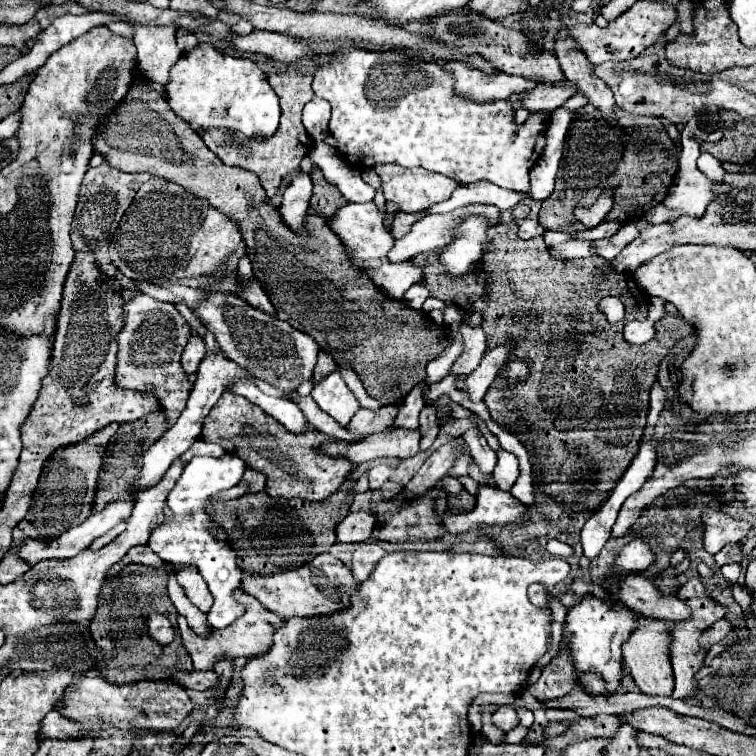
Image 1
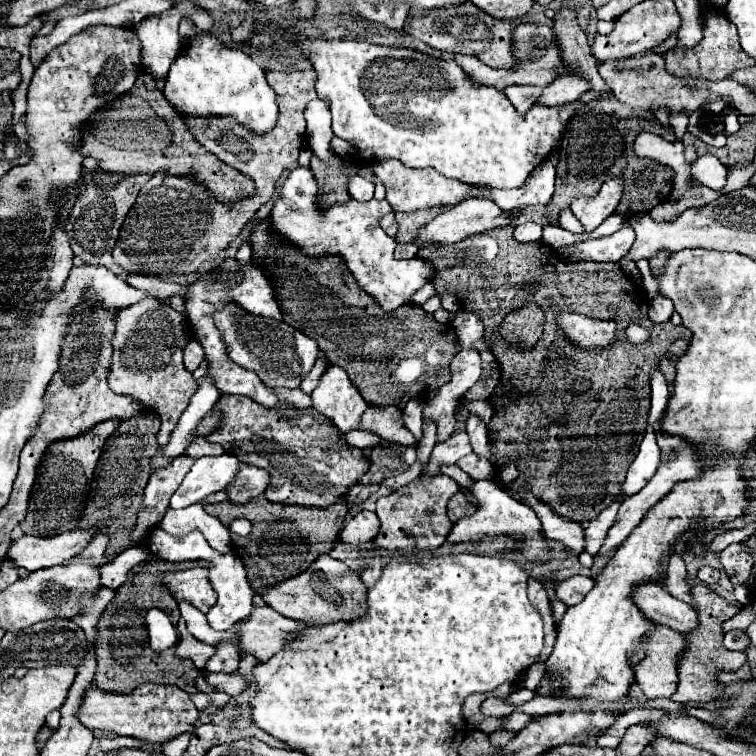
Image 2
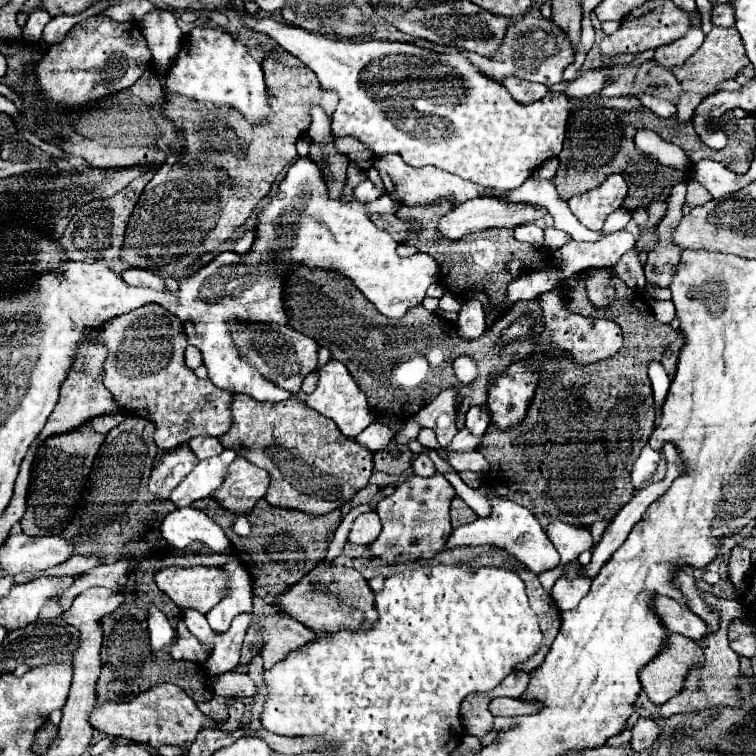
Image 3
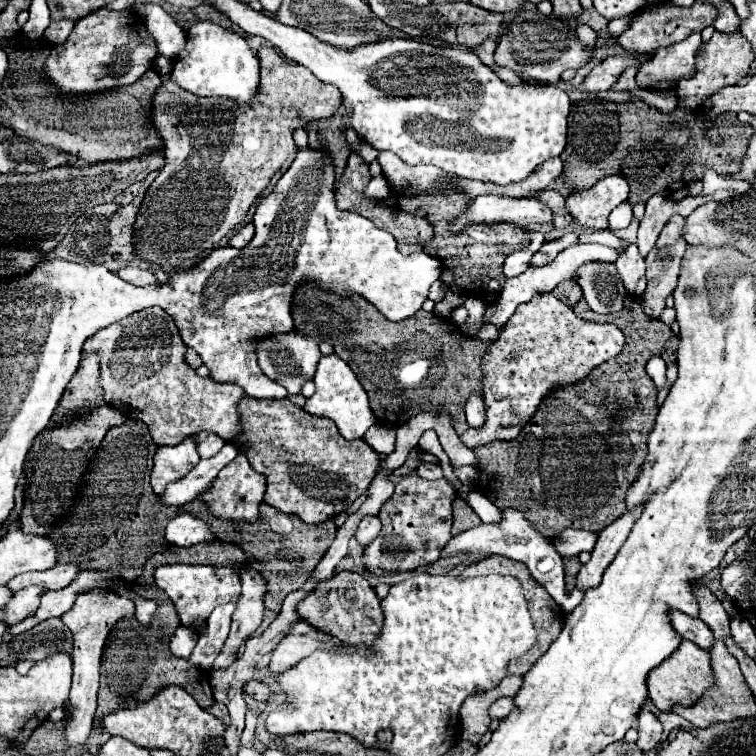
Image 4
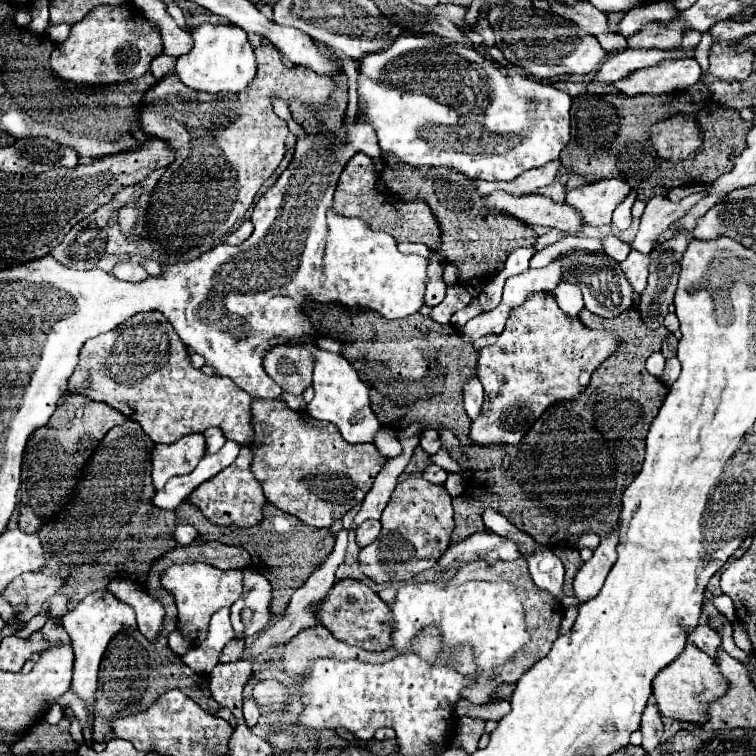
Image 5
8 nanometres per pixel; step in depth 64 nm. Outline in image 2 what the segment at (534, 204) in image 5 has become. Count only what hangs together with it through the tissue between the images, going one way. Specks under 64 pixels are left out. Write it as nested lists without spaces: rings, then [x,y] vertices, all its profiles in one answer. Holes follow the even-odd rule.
[[[470,198],[442,212],[430,224],[426,224],[420,236],[420,244],[422,242],[454,244],[472,234],[480,234],[492,228],[504,228],[512,224],[512,218],[520,214],[522,212],[512,214],[508,210],[502,210],[492,200],[486,198]]]

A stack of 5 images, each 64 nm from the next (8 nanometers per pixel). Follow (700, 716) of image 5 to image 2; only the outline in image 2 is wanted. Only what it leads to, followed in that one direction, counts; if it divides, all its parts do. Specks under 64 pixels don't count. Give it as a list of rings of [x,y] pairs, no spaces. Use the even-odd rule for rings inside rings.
[[[666,626],[656,630],[644,640],[646,658],[634,666],[636,682],[646,698],[670,698],[678,686],[678,662],[686,650],[686,636]]]

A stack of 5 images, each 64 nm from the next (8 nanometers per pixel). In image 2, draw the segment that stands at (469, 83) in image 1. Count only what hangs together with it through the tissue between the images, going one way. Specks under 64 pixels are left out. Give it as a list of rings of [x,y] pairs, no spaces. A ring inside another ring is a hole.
[[[534,22],[518,24],[512,32],[512,52],[516,60],[514,68],[492,68],[480,60],[466,60],[464,54],[456,56],[456,60],[458,64],[462,64],[462,68],[470,76],[474,76],[474,80],[478,80],[480,84],[492,84],[498,90],[506,90],[510,84],[546,86],[546,84],[552,84],[560,76],[560,70],[564,68],[556,32],[552,26],[546,26],[546,24],[534,24]]]

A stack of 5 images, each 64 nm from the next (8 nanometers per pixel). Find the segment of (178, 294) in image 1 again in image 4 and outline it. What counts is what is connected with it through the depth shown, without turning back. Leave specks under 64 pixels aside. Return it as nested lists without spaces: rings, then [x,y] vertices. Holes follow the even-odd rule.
[[[124,266],[116,274],[122,280],[126,280],[126,282],[130,282],[134,286],[146,286],[146,284],[156,284],[158,282],[150,270],[140,268],[140,266]],[[296,332],[292,334],[278,334],[278,336],[272,336],[272,338],[266,338],[266,340],[260,340],[256,344],[258,348],[258,364],[262,368],[262,372],[282,384],[290,394],[298,394],[304,386],[306,380],[312,380],[314,372],[316,372],[316,364],[320,360],[320,350],[318,350],[318,342],[314,338],[308,338],[308,336],[300,336]]]

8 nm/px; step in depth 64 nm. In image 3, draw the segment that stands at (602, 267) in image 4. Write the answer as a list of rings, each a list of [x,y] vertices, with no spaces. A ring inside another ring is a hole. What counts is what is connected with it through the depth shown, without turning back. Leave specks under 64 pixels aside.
[[[590,268],[590,274],[584,276],[586,278],[586,292],[588,292],[588,300],[596,306],[596,308],[608,308],[614,304],[616,296],[614,296],[614,286],[610,284],[612,278],[612,270],[610,268]]]

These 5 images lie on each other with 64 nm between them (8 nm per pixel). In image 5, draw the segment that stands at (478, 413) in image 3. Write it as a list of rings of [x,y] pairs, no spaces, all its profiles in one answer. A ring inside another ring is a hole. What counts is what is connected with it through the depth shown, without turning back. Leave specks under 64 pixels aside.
[[[478,378],[474,380],[468,380],[464,384],[464,408],[468,412],[468,416],[474,420],[482,408],[482,402],[484,402],[484,390],[482,390],[482,384]]]

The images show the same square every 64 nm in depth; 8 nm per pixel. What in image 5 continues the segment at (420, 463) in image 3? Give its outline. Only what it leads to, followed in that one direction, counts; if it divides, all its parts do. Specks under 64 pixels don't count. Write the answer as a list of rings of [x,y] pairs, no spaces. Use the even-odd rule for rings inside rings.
[[[428,466],[426,472],[422,472],[422,476],[424,476],[424,480],[428,480],[428,482],[432,482],[432,484],[444,486],[444,482],[446,482],[446,478],[448,478],[448,472],[446,472],[444,468],[440,468],[440,466]]]

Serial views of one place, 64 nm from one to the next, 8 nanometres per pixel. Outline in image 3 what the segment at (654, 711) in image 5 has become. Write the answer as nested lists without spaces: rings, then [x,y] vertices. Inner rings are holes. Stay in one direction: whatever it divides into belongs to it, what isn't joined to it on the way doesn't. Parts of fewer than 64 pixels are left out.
[[[640,718],[636,726],[632,728],[632,750],[640,754],[642,750],[648,750],[660,736],[660,726],[652,718]]]

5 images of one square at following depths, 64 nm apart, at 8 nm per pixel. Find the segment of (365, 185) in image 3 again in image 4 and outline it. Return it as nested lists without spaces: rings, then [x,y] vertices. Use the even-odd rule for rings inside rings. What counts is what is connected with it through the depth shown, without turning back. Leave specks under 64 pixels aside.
[[[376,176],[374,180],[370,180],[370,184],[364,190],[366,190],[368,196],[372,196],[376,200],[382,200],[382,198],[386,198],[390,194],[390,188],[388,188],[384,176]]]

